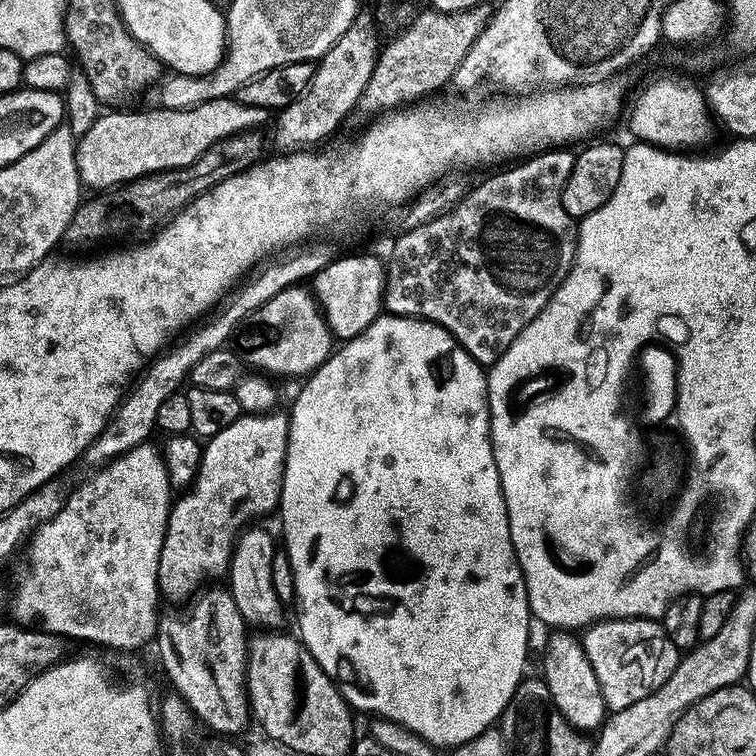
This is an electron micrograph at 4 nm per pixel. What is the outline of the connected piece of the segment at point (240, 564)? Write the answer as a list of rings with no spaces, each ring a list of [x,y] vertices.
[[[252,526],[236,542],[232,551],[232,567],[226,573],[227,587],[232,593],[238,610],[242,610],[242,618],[249,625],[258,626],[260,630],[279,629],[284,620],[286,606],[278,598],[274,590],[274,558],[278,551],[278,540],[271,536],[264,526]]]

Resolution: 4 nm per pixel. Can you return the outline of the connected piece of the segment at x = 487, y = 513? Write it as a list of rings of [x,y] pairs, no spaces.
[[[384,314],[384,315],[381,315],[381,317],[380,317],[380,319],[378,319],[378,320],[376,320],[376,321],[375,321],[375,322],[373,322],[373,323],[372,323],[372,325],[371,325],[371,326],[370,326],[370,330],[366,330],[366,331],[365,331],[365,332],[363,332],[363,334],[361,334],[361,335],[360,335],[360,336],[359,336],[359,337],[358,337],[358,338],[354,338],[354,339],[353,339],[353,340],[349,340],[349,341],[347,341],[347,343],[345,343],[345,344],[344,344],[344,345],[343,345],[343,347],[341,347],[341,348],[344,348],[344,349],[342,349],[342,350],[341,350],[341,352],[340,352],[340,349],[339,349],[339,350],[336,350],[336,351],[333,351],[333,354],[332,354],[332,357],[330,357],[330,359],[329,359],[329,360],[328,360],[328,361],[327,361],[327,362],[325,362],[325,363],[324,363],[324,364],[323,364],[323,365],[322,365],[322,366],[321,366],[321,368],[319,368],[319,370],[318,370],[318,371],[317,371],[317,372],[314,372],[314,373],[312,373],[312,375],[311,375],[311,376],[309,376],[309,377],[307,377],[307,380],[306,380],[306,383],[305,383],[305,384],[308,384],[308,385],[306,385],[306,386],[305,386],[305,388],[304,388],[304,389],[302,389],[302,390],[301,390],[301,392],[300,392],[300,397],[298,397],[298,398],[297,398],[297,400],[296,400],[296,405],[294,405],[294,406],[293,406],[293,408],[292,408],[292,412],[291,412],[291,411],[290,411],[290,423],[289,423],[289,425],[288,425],[288,461],[287,461],[287,462],[286,462],[286,470],[285,470],[285,471],[284,471],[284,489],[283,489],[283,490],[282,490],[282,498],[281,498],[281,499],[280,499],[280,507],[279,507],[279,509],[278,509],[278,516],[281,516],[281,518],[282,518],[282,519],[284,519],[284,540],[283,540],[283,536],[282,536],[282,544],[283,544],[283,547],[284,547],[284,548],[285,548],[285,549],[286,549],[286,551],[287,551],[287,553],[288,553],[288,557],[289,557],[289,558],[290,558],[290,566],[291,566],[291,567],[292,567],[292,569],[293,569],[293,570],[294,570],[294,586],[295,586],[295,587],[296,587],[296,603],[295,603],[295,605],[294,605],[294,608],[295,608],[295,611],[296,611],[296,610],[298,610],[298,611],[300,611],[300,632],[299,632],[299,631],[298,631],[298,636],[299,636],[299,639],[300,639],[300,640],[301,640],[301,641],[302,641],[302,643],[303,643],[303,644],[304,644],[304,645],[305,645],[305,647],[307,647],[307,648],[308,648],[308,650],[309,650],[309,652],[310,652],[310,654],[312,654],[312,655],[313,655],[313,657],[314,657],[314,659],[316,659],[316,660],[317,660],[317,662],[319,662],[319,663],[320,663],[320,666],[321,666],[321,668],[322,668],[322,670],[324,670],[324,671],[325,671],[325,672],[326,672],[326,674],[328,674],[328,675],[329,675],[329,677],[330,677],[330,678],[331,678],[331,679],[332,679],[332,680],[333,680],[333,681],[334,681],[334,683],[336,683],[336,685],[337,685],[337,687],[338,687],[338,688],[339,688],[339,690],[340,690],[340,692],[341,692],[341,694],[342,694],[342,695],[343,695],[343,696],[344,696],[344,698],[345,698],[345,701],[346,701],[346,702],[347,702],[347,704],[348,704],[348,705],[349,705],[349,707],[350,707],[350,708],[351,708],[351,709],[353,709],[353,710],[355,710],[355,711],[356,711],[356,712],[357,712],[357,713],[360,713],[360,712],[369,712],[369,714],[370,714],[370,715],[371,715],[371,716],[370,716],[370,717],[372,717],[372,718],[379,718],[379,719],[382,719],[382,720],[392,720],[392,721],[393,721],[393,722],[394,722],[394,723],[400,723],[400,724],[401,724],[401,725],[402,725],[402,726],[403,726],[403,727],[406,727],[406,728],[408,728],[408,729],[410,729],[410,730],[411,730],[411,731],[413,731],[413,732],[414,732],[414,734],[416,734],[416,735],[418,735],[418,736],[421,736],[421,737],[422,737],[422,739],[424,739],[424,740],[427,740],[427,741],[428,741],[428,743],[430,743],[430,744],[431,744],[431,745],[433,745],[433,746],[435,746],[435,747],[436,747],[436,748],[437,748],[437,749],[440,749],[440,750],[442,750],[442,748],[448,748],[448,750],[455,750],[455,749],[457,749],[457,748],[459,748],[459,747],[460,747],[460,745],[461,745],[461,744],[466,744],[466,743],[470,743],[470,742],[471,742],[471,740],[472,740],[472,739],[476,739],[476,738],[478,738],[478,737],[479,737],[479,736],[480,736],[480,735],[481,735],[481,734],[482,734],[482,733],[483,733],[483,732],[485,732],[485,731],[487,731],[487,730],[488,730],[488,729],[491,729],[491,728],[492,728],[492,727],[493,727],[493,725],[495,725],[495,724],[496,724],[496,723],[497,723],[497,721],[499,721],[499,720],[500,720],[500,719],[501,719],[501,717],[503,717],[503,714],[504,714],[504,712],[505,712],[505,711],[506,711],[506,710],[507,710],[507,709],[508,709],[508,704],[509,704],[509,703],[510,703],[510,701],[512,701],[512,699],[513,699],[513,698],[514,698],[514,694],[515,694],[515,693],[516,693],[516,691],[517,691],[517,690],[518,690],[518,686],[519,686],[519,685],[520,685],[520,684],[521,684],[521,682],[523,682],[523,681],[524,681],[524,680],[525,680],[525,679],[526,679],[526,673],[527,673],[527,672],[524,672],[524,671],[526,671],[526,670],[527,670],[527,668],[528,668],[528,643],[530,643],[530,642],[531,642],[531,640],[532,640],[532,624],[533,624],[533,625],[534,625],[534,617],[533,617],[533,615],[532,615],[532,607],[531,607],[531,606],[530,606],[530,602],[529,602],[529,601],[528,601],[528,598],[527,598],[527,595],[526,595],[526,589],[525,589],[525,586],[524,586],[524,572],[523,572],[523,571],[522,571],[522,569],[520,569],[520,563],[519,563],[519,562],[518,562],[518,558],[517,558],[517,557],[516,557],[516,551],[515,551],[515,550],[514,550],[514,542],[513,542],[513,541],[512,541],[512,535],[511,535],[511,534],[510,534],[510,526],[509,526],[509,525],[508,525],[508,507],[507,507],[507,506],[506,506],[506,498],[505,498],[505,497],[504,497],[504,487],[503,487],[503,486],[502,486],[502,478],[501,478],[501,477],[500,477],[500,475],[499,475],[499,474],[498,474],[498,462],[497,462],[497,461],[496,461],[496,459],[495,459],[495,458],[494,458],[494,446],[493,446],[493,445],[492,445],[492,415],[491,415],[491,414],[490,414],[490,410],[489,410],[489,409],[488,409],[488,377],[487,377],[487,375],[486,375],[486,372],[485,372],[485,369],[484,369],[484,368],[483,368],[483,367],[482,367],[482,365],[480,365],[480,364],[479,364],[479,363],[478,363],[478,361],[476,361],[476,360],[475,360],[475,359],[474,359],[474,357],[472,357],[472,355],[470,355],[470,353],[469,353],[469,352],[467,352],[467,350],[466,350],[466,349],[464,349],[464,348],[463,348],[463,347],[462,347],[462,346],[461,346],[461,345],[460,345],[460,343],[458,343],[458,341],[456,341],[456,340],[455,340],[455,339],[454,339],[454,337],[452,337],[452,335],[450,335],[450,333],[449,333],[449,332],[447,332],[447,330],[445,330],[445,329],[444,329],[444,328],[440,328],[440,327],[439,327],[439,326],[437,326],[437,325],[436,325],[436,324],[432,324],[432,323],[430,323],[430,322],[429,322],[429,321],[428,321],[428,320],[414,320],[414,319],[412,319],[412,317],[411,317],[411,316],[393,316],[393,315],[391,315],[391,314]]]

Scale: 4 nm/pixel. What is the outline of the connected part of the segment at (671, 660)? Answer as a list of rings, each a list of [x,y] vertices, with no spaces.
[[[601,620],[583,633],[582,641],[598,682],[601,683],[605,702],[612,712],[626,710],[637,702],[642,702],[642,698],[650,698],[650,694],[662,690],[682,659],[682,652],[667,637],[663,623],[654,620]]]

